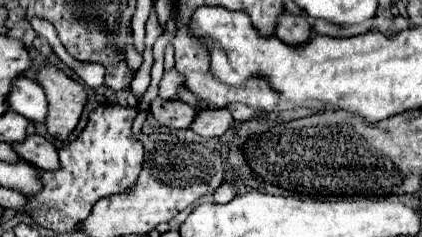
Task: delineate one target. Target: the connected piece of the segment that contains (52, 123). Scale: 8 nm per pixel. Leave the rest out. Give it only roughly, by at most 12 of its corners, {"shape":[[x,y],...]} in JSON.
{"shape":[[49,63],[37,75],[49,101],[47,131],[65,141],[87,101],[85,87]]}

